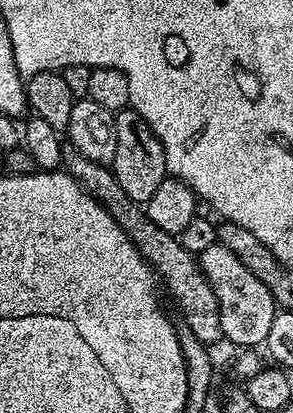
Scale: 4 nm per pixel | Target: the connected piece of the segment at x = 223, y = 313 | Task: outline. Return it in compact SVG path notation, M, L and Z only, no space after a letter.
M213 243L208 249L204 249L202 255L197 256L198 268L202 270L202 275L212 285L212 293L216 293L216 301L220 305L220 335L223 340L235 343L238 349L258 349L263 346L268 337L268 328L272 326L272 321L276 314L276 304L268 285L260 281L260 277L255 277L245 265L228 249L224 249L222 243Z

